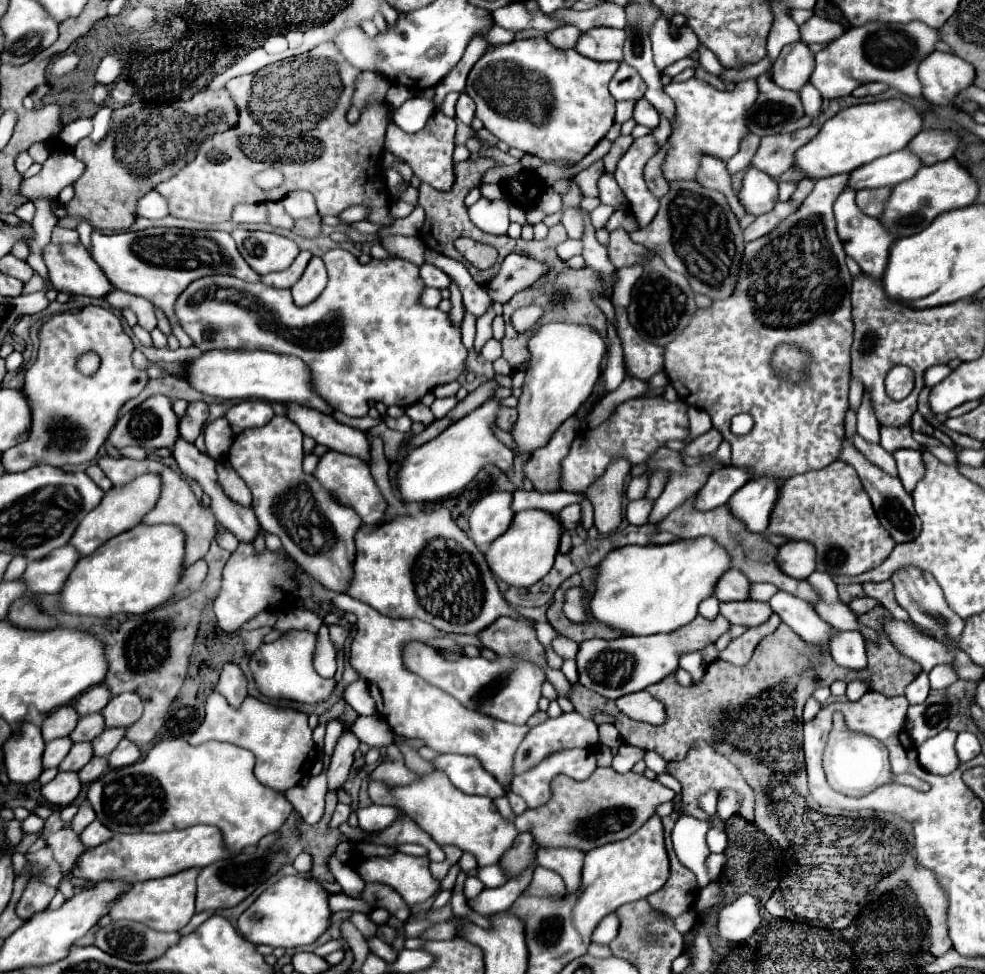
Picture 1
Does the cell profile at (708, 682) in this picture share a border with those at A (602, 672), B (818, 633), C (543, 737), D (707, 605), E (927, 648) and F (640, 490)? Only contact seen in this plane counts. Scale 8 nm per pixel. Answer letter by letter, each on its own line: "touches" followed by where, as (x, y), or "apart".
A: touches (594, 692)
B: touches (800, 636)
C: touches (582, 714)
D: apart
E: touches (903, 654)
F: apart

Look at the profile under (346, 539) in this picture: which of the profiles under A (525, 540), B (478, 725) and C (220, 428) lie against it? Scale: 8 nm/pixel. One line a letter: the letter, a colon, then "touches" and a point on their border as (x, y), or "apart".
A: apart
B: touches (322, 584)
C: touches (230, 446)

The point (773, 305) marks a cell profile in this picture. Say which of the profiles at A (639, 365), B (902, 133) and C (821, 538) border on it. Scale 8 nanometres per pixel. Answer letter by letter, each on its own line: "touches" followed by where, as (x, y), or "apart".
A: touches (664, 358)
B: touches (832, 174)
C: touches (810, 470)

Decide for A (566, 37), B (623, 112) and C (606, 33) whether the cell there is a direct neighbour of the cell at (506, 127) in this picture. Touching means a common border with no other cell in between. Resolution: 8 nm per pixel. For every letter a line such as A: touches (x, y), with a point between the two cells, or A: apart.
A: touches (556, 46)
B: touches (614, 111)
C: touches (593, 59)

